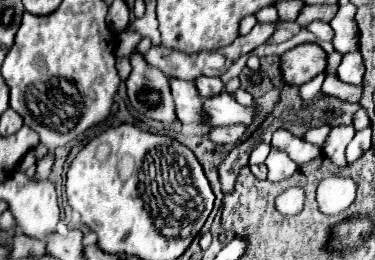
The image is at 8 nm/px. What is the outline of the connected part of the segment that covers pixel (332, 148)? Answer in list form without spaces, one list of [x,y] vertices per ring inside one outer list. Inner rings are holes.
[[[340,126],[340,128],[332,128],[326,144],[324,144],[324,154],[338,166],[338,168],[344,168],[346,158],[344,158],[344,150],[348,146],[348,142],[354,138],[356,130],[354,126]]]

